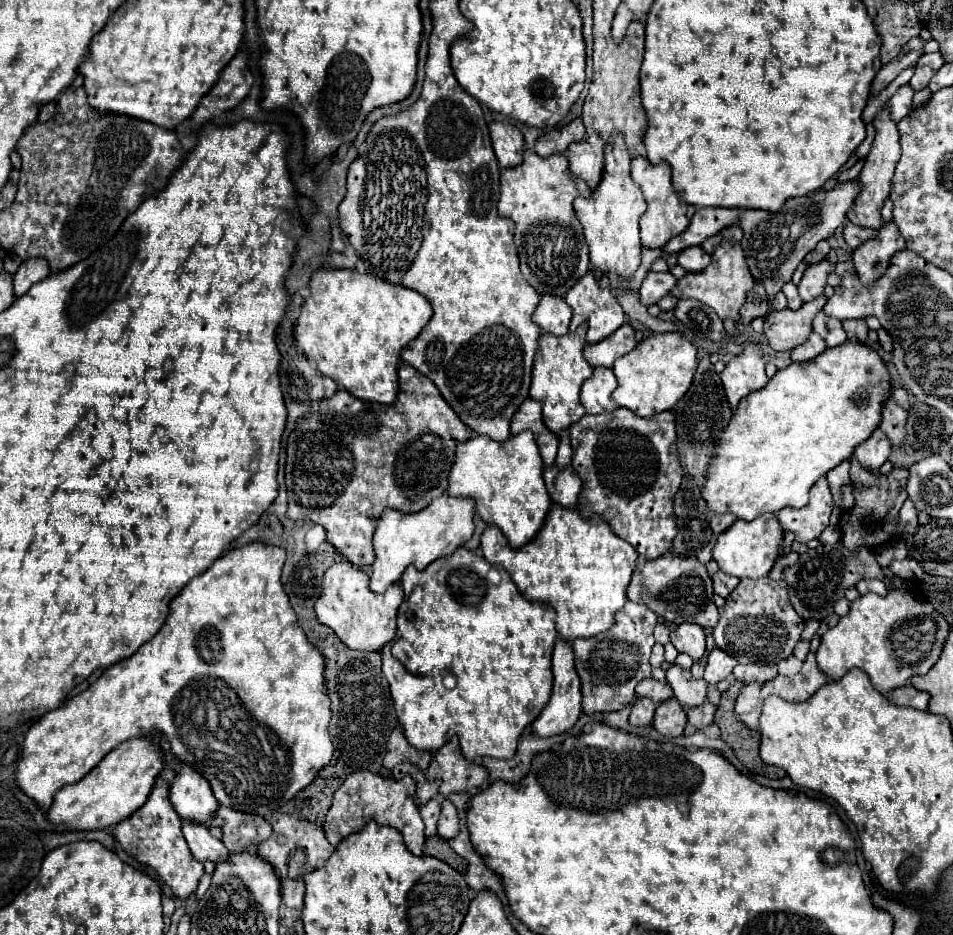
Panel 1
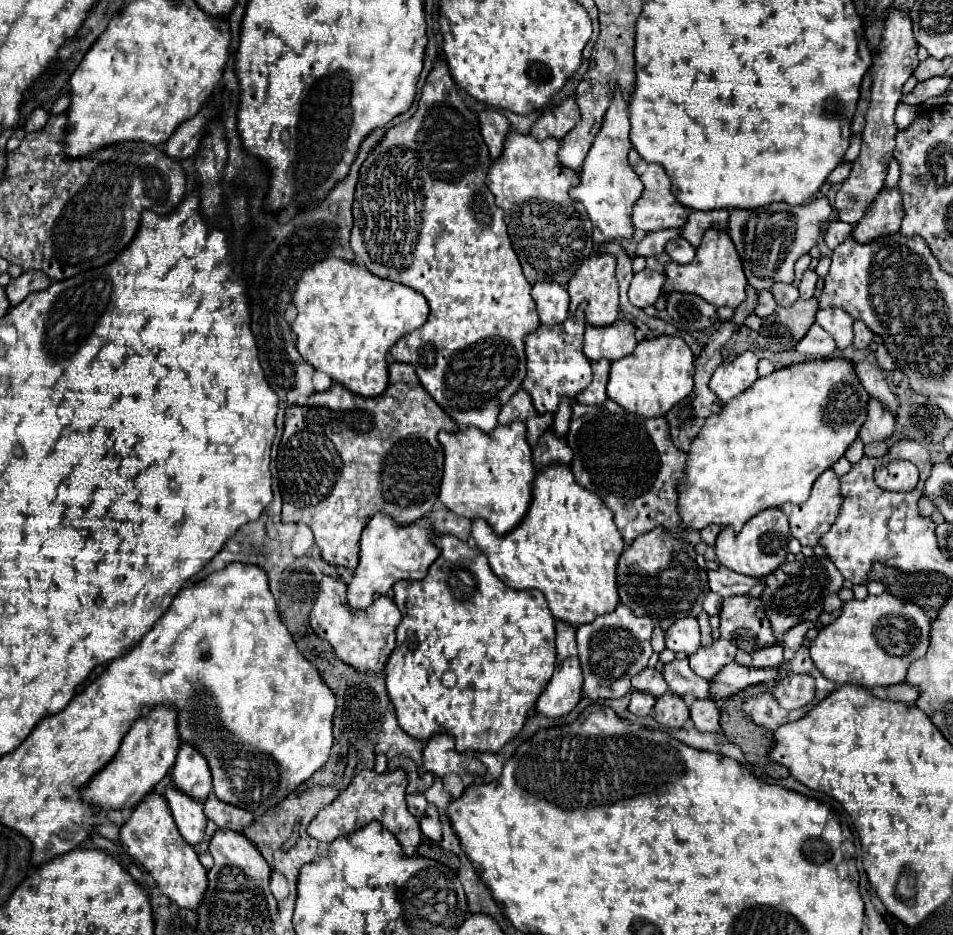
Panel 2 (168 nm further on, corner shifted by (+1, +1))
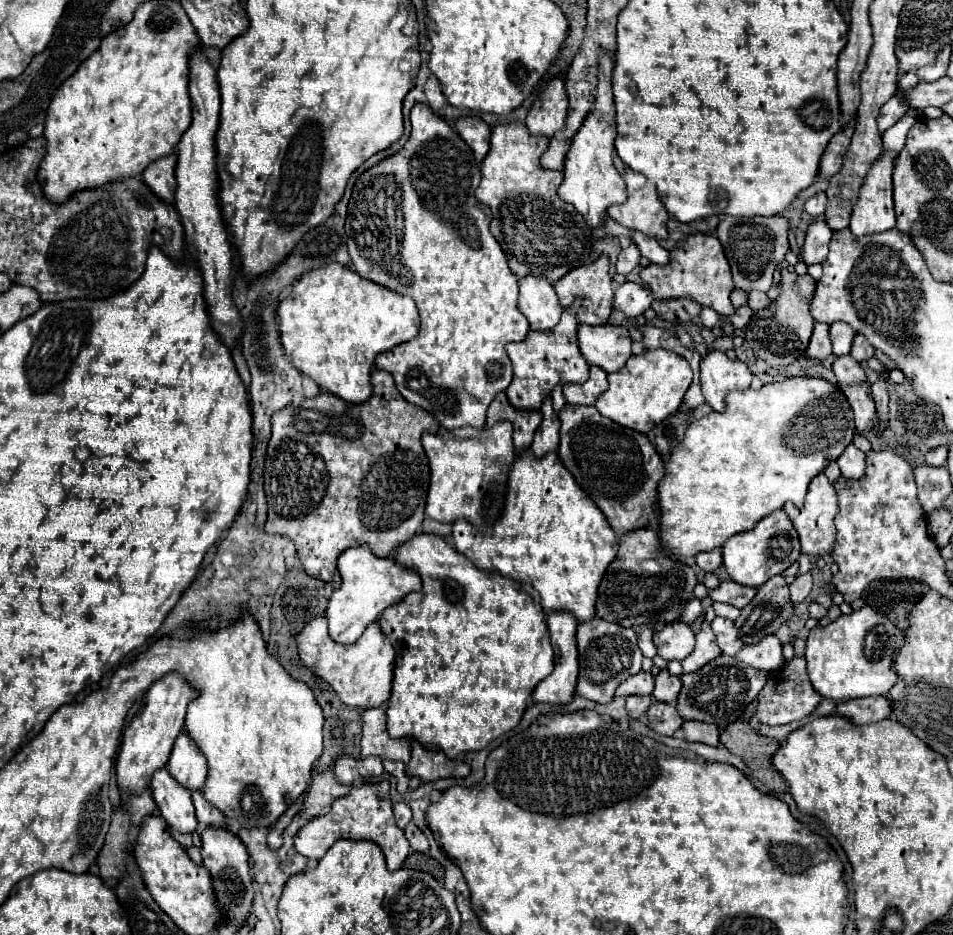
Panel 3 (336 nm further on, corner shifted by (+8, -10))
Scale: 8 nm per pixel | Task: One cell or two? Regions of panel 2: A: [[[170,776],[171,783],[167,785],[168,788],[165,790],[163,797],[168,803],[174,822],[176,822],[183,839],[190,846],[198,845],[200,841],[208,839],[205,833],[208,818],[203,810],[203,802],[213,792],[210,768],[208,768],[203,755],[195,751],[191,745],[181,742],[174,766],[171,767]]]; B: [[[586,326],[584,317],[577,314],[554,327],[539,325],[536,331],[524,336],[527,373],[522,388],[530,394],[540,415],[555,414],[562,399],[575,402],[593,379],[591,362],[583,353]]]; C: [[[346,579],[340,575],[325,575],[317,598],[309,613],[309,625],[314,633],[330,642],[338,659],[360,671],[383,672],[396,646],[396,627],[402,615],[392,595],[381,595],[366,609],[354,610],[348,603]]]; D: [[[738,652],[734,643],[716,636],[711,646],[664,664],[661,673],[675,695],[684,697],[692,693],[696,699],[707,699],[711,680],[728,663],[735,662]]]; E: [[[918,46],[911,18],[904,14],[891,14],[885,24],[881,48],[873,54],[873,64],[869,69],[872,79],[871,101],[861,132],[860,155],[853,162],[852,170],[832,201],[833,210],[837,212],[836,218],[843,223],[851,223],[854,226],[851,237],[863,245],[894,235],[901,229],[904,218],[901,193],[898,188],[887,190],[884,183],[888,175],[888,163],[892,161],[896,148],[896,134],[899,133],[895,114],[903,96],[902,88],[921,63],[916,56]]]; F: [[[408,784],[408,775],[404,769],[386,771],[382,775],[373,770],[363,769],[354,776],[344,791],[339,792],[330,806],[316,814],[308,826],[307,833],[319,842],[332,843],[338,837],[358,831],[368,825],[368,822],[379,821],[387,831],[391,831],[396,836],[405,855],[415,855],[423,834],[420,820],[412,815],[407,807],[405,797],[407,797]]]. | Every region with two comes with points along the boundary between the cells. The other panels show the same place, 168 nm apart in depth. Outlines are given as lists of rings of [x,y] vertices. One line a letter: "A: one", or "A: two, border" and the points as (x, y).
A: two, border (170, 785), (188, 797), (202, 802)
B: one
C: one
D: two, border (687, 657), (689, 666), (699, 676), (710, 680)
E: two, border (884, 188), (871, 201), (865, 213), (854, 226)
F: one

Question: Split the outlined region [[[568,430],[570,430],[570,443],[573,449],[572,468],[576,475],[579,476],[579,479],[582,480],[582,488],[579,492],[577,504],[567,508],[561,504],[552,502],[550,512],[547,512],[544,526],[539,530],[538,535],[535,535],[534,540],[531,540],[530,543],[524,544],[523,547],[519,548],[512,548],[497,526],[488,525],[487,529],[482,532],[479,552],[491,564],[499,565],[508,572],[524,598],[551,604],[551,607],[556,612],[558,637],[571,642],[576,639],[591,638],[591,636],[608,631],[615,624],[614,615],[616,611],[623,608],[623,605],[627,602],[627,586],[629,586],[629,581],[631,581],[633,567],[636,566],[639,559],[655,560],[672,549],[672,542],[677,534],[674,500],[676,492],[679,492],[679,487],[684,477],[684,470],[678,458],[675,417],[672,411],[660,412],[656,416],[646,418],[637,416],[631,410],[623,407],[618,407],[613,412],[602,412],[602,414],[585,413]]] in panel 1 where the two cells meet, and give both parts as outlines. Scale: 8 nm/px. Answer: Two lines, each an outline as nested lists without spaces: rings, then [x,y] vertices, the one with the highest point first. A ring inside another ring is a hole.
[[[623,407],[602,414],[585,413],[568,430],[573,449],[572,468],[582,480],[576,504],[582,515],[601,516],[619,538],[635,548],[639,559],[655,560],[670,551],[677,534],[674,500],[684,477],[678,458],[675,417],[672,411],[660,412],[646,418]]]
[[[556,502],[551,503],[544,526],[530,543],[512,548],[497,526],[488,525],[482,532],[479,552],[491,564],[499,565],[508,572],[524,598],[551,604],[556,612],[558,637],[569,642],[591,638],[608,631],[615,624],[614,615],[627,602],[627,586],[631,581],[633,567],[639,561],[635,548],[619,538],[601,516],[586,517],[577,505],[567,508]]]

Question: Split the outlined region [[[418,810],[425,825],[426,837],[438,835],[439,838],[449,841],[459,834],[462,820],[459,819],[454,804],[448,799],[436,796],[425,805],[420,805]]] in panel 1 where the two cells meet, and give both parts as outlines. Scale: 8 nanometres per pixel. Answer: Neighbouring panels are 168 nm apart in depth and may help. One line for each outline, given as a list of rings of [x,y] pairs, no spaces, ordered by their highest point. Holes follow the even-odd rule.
[[[436,796],[428,800],[425,805],[418,807],[420,816],[424,822],[424,834],[426,837],[436,835],[437,822],[440,816],[440,801],[441,796]]]
[[[441,798],[436,835],[443,838],[443,840],[451,840],[451,838],[459,834],[461,821],[454,804],[446,798]]]

